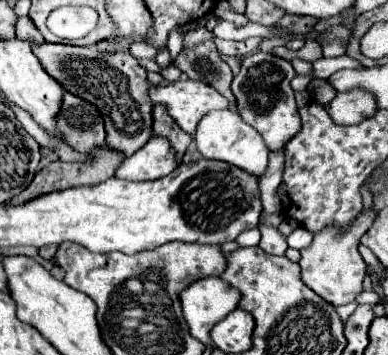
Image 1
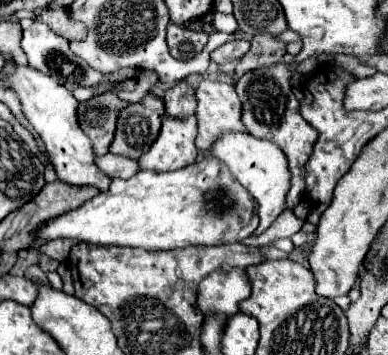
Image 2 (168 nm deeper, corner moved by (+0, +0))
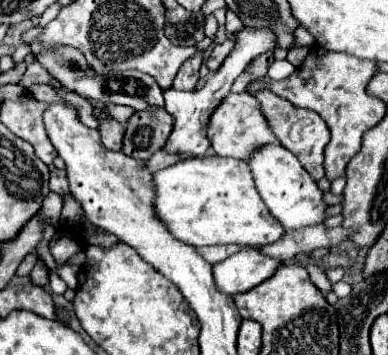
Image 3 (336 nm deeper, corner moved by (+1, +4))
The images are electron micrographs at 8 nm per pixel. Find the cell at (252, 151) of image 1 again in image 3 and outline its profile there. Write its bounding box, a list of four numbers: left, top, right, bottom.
[249,146,327,228]

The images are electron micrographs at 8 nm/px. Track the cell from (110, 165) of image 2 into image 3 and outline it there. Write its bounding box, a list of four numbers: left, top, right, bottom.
[145,150,191,172]

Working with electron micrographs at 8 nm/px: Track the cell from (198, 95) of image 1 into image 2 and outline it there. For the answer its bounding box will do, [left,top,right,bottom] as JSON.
[194,80,246,152]

